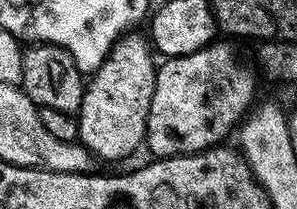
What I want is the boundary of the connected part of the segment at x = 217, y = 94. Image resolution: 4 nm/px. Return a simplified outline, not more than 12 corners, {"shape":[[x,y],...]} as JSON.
{"shape":[[224,42],[159,63],[147,149],[213,149],[252,102]]}

